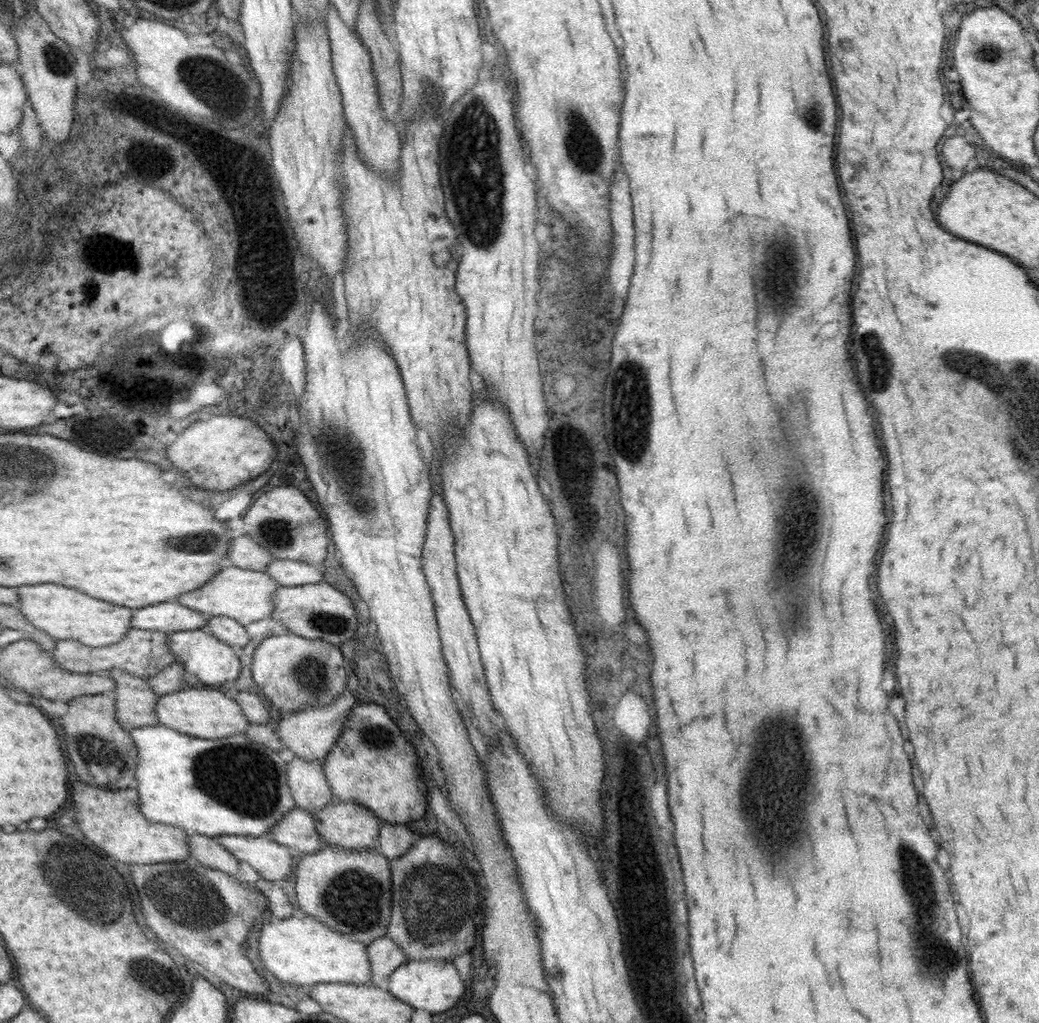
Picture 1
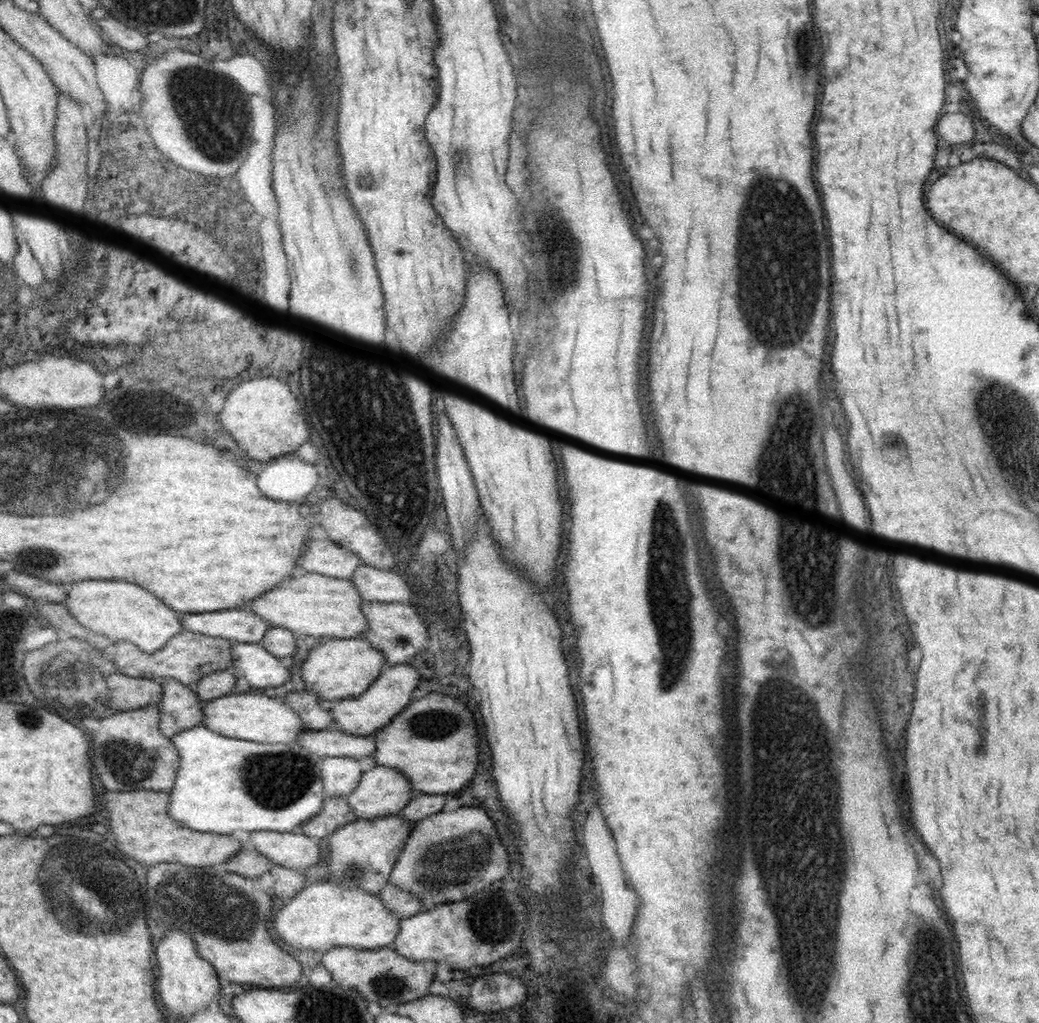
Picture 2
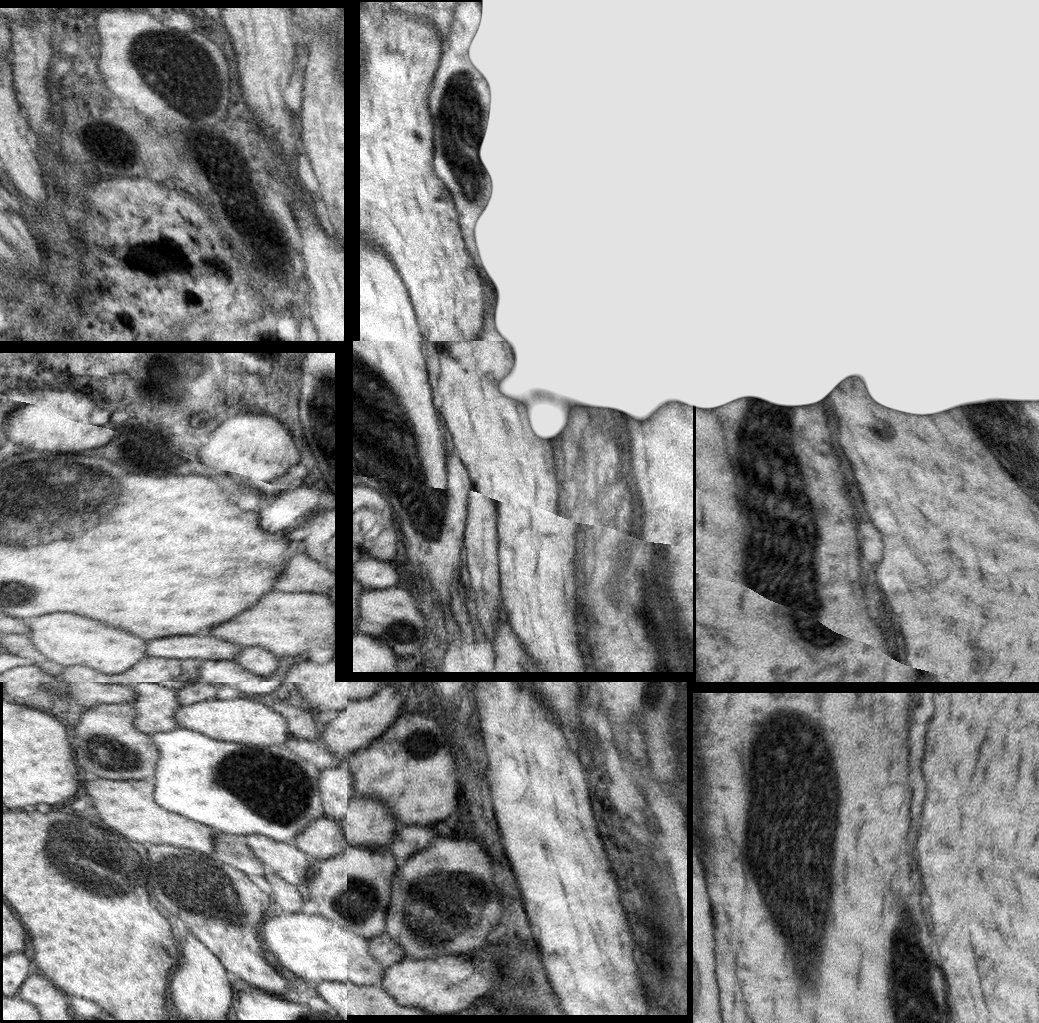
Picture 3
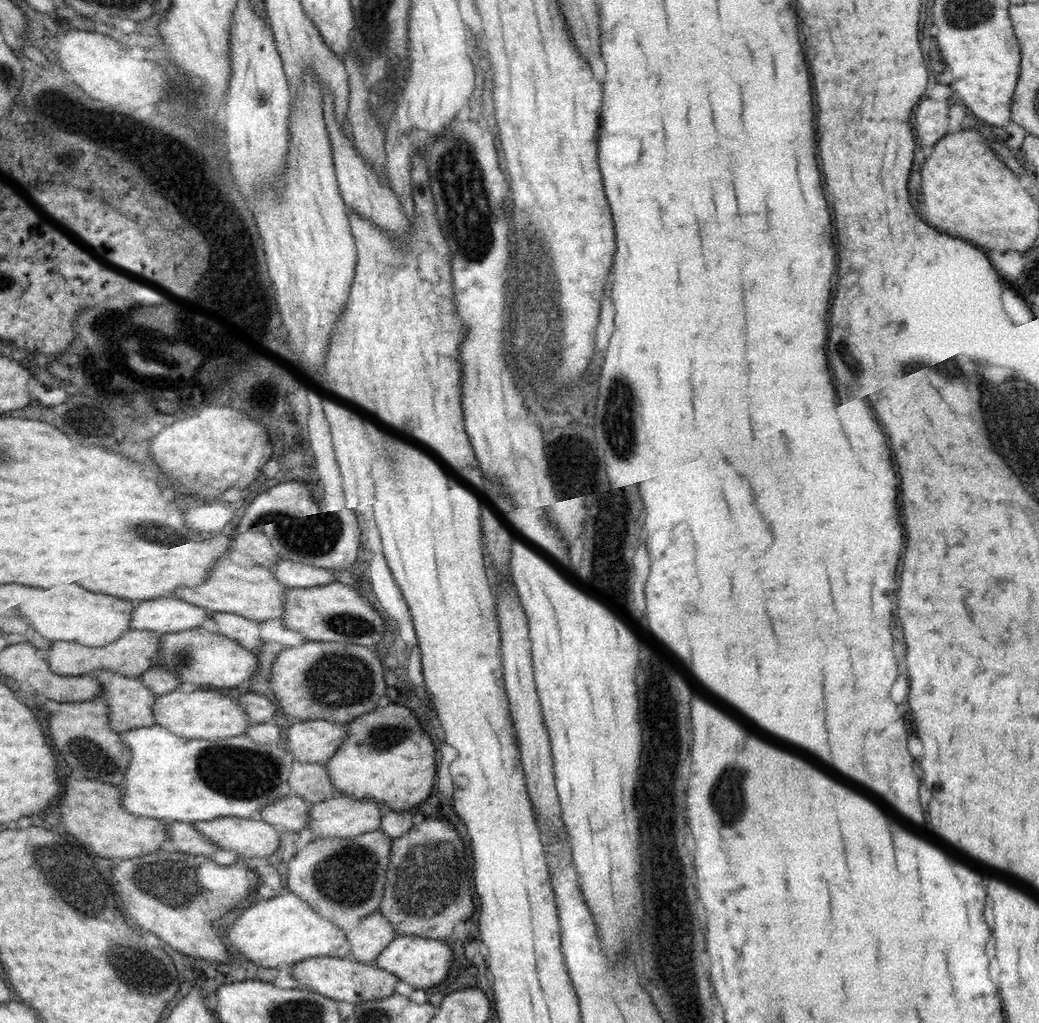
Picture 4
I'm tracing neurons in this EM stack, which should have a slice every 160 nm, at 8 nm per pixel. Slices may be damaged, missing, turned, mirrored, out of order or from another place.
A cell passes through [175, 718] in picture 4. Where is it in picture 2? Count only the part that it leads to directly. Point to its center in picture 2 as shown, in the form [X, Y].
[259, 719]

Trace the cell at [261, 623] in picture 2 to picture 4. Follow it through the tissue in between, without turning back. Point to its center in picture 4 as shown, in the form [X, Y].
[165, 615]

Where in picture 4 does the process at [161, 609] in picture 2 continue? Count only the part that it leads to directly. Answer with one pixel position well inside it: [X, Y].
[58, 611]

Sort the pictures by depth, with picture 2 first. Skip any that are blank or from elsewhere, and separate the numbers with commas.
2, 3, 1, 4

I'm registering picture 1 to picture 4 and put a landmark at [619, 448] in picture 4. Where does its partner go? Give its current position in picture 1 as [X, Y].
[622, 440]

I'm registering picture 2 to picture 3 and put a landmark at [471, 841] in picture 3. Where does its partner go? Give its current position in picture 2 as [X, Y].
[464, 812]

